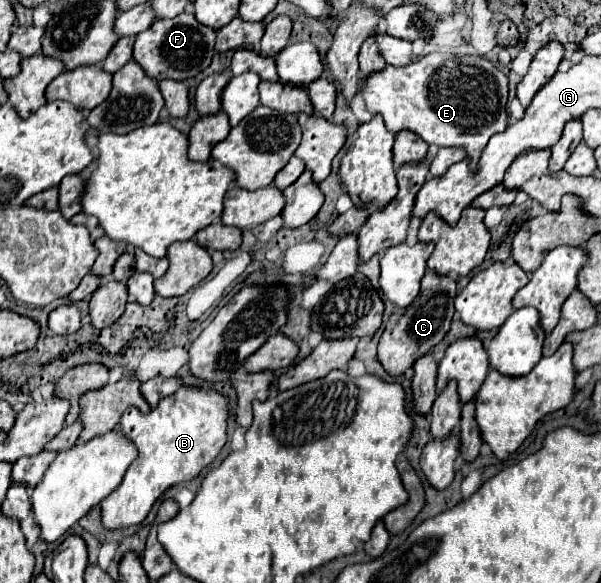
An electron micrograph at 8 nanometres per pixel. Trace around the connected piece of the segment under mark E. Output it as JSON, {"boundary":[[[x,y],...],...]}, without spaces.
{"boundary":[[[430,53],[404,67],[388,65],[380,73],[374,73],[370,81],[362,81],[362,95],[368,111],[372,115],[382,115],[390,133],[400,133],[406,129],[416,133],[428,145],[462,147],[466,149],[466,159],[470,159],[474,165],[478,163],[488,139],[496,133],[496,129],[506,129],[508,77],[488,59],[478,55]]]}

